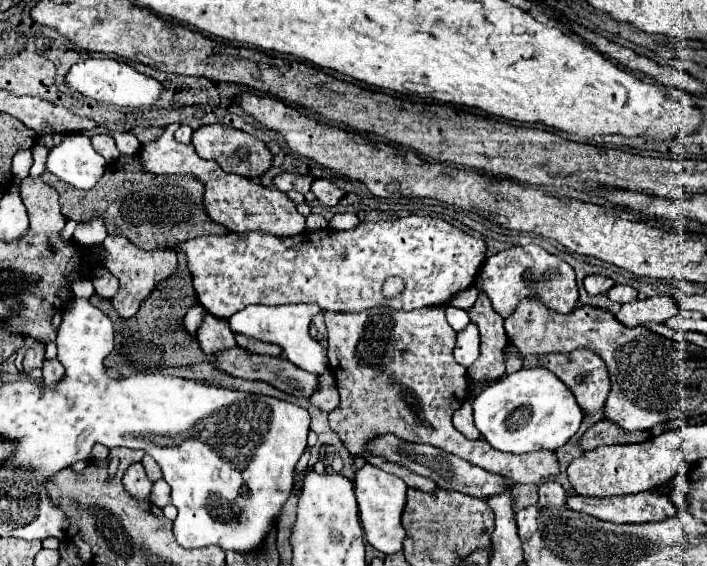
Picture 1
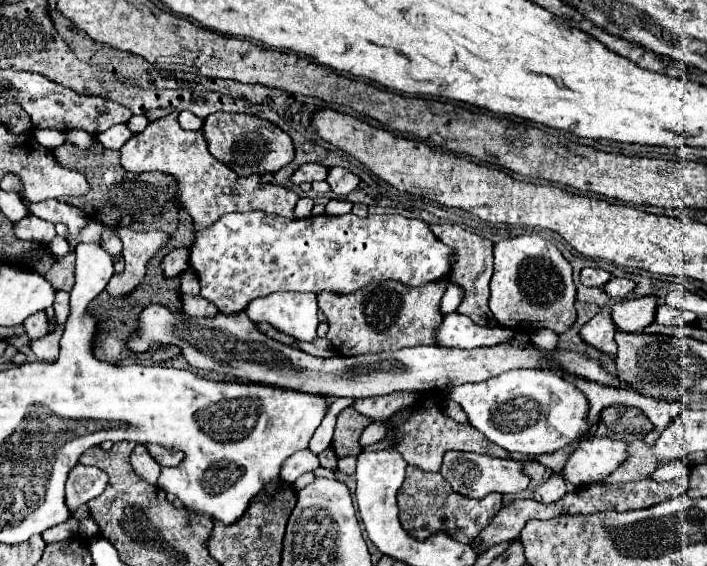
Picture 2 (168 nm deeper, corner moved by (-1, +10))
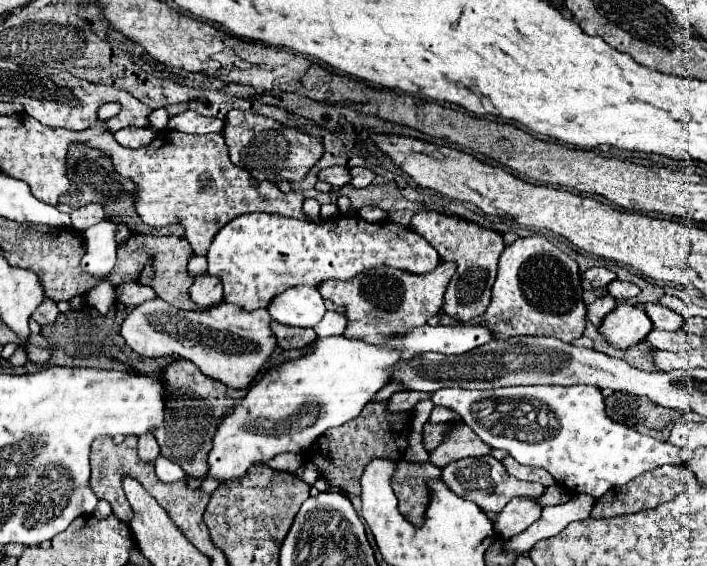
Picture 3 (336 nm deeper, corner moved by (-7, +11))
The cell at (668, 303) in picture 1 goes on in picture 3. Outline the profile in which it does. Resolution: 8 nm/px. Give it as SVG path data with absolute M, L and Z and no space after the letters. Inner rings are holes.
M621 302L605 316L599 330L615 348L629 348L639 344L653 330L653 322L641 306Z

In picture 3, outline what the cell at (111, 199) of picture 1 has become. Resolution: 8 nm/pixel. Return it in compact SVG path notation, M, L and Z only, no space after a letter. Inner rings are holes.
M71 144L69 154L67 154L67 168L69 168L69 178L75 178L75 182L79 186L79 194L61 196L59 200L63 204L69 204L71 208L81 208L81 206L87 206L91 202L97 202L103 206L105 216L109 220L127 224L133 234L155 234L155 236L183 236L185 234L185 228L181 228L181 224L173 224L173 226L165 226L165 228L153 228L153 226L147 226L141 222L141 218L137 216L137 212L133 208L133 202L135 202L133 192L137 192L137 184L119 176L115 172L109 156L105 156L105 152L89 148L85 144Z

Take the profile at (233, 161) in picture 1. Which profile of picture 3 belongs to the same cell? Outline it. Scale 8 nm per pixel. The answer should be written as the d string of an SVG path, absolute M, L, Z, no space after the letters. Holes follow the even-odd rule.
M243 110L229 112L229 116L225 118L223 138L225 144L229 146L229 156L233 164L245 168L259 182L269 180L277 184L281 180L289 180L289 182L301 180L323 154L321 142L315 140L313 136L289 128L273 118L265 118Z

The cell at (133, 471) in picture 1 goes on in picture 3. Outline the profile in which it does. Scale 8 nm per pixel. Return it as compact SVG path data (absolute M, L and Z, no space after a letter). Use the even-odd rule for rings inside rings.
M153 434L141 436L139 438L139 458L145 462L155 462L155 458L159 456L159 444L155 440Z

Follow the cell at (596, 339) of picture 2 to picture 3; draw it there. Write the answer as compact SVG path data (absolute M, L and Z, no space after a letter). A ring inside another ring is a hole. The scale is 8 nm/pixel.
M601 296L597 298L591 306L589 306L589 312L587 312L587 318L593 322L593 324L601 324L601 320L617 306L617 302L613 300L613 296Z

